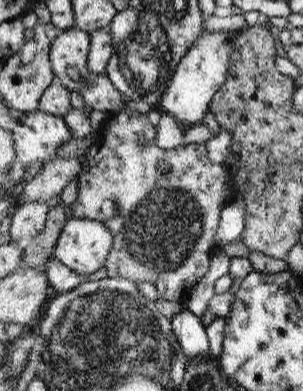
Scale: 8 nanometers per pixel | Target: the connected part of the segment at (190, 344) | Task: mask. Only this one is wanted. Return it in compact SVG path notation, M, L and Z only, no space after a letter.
M188 310L173 318L174 329L189 358L209 355L209 341L203 317Z

